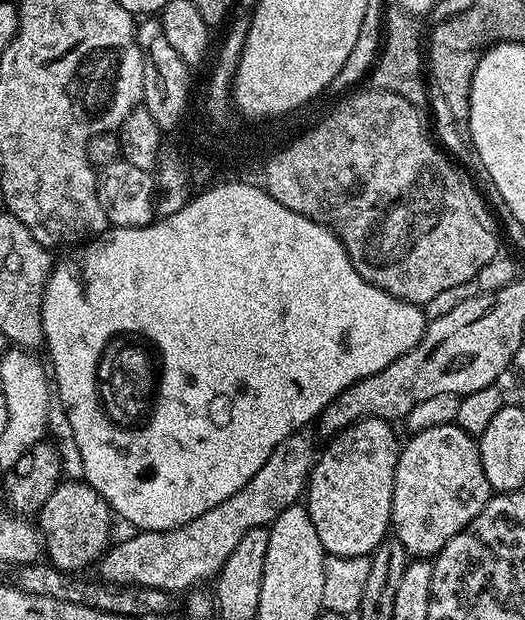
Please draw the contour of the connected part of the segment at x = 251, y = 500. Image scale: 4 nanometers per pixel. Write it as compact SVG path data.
M313 431L294 432L272 454L268 462L248 478L248 482L232 498L224 498L220 506L212 506L200 518L179 528L166 532L135 531L135 536L113 545L100 561L101 579L108 584L154 587L173 594L182 594L195 586L205 585L205 580L213 581L218 572L228 562L228 554L236 550L240 538L253 528L264 528L273 524L274 519L288 506L299 503L308 487L310 471L316 459L316 436Z

